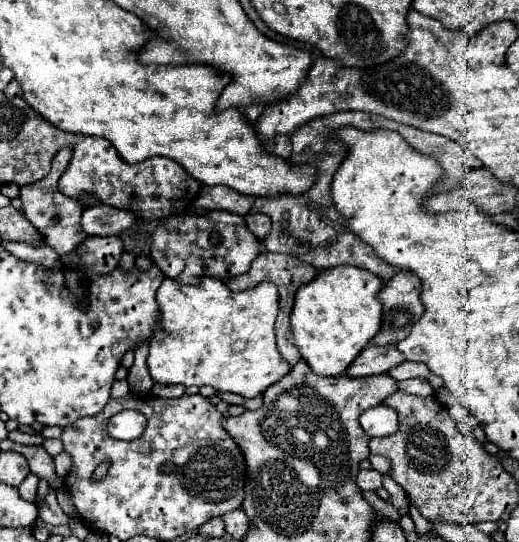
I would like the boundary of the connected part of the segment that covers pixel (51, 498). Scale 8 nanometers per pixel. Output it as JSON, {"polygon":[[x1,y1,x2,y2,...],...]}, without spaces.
{"polygon":[[49,488,47,496,45,496,45,502,39,502,35,500,37,504,37,510,39,510,39,518,49,524,49,526,67,526,69,524,69,516,59,508,57,504,57,498,55,498,55,488]]}

